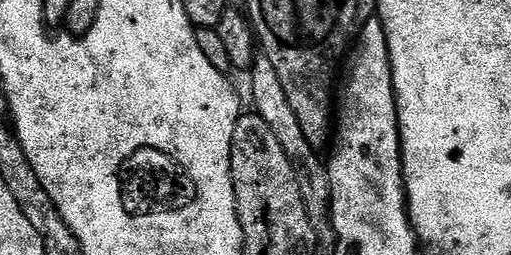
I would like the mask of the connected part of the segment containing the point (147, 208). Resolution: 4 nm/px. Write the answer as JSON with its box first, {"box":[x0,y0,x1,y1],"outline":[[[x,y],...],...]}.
{"box":[116,150,198,220],"outline":[[[132,150],[132,154],[136,158],[128,164],[120,162],[120,168],[116,172],[116,182],[126,182],[122,188],[126,215],[131,215],[135,220],[144,217],[178,216],[178,213],[187,213],[198,202],[198,182],[182,182],[184,168],[176,164],[176,158],[160,156],[160,150]]]}

